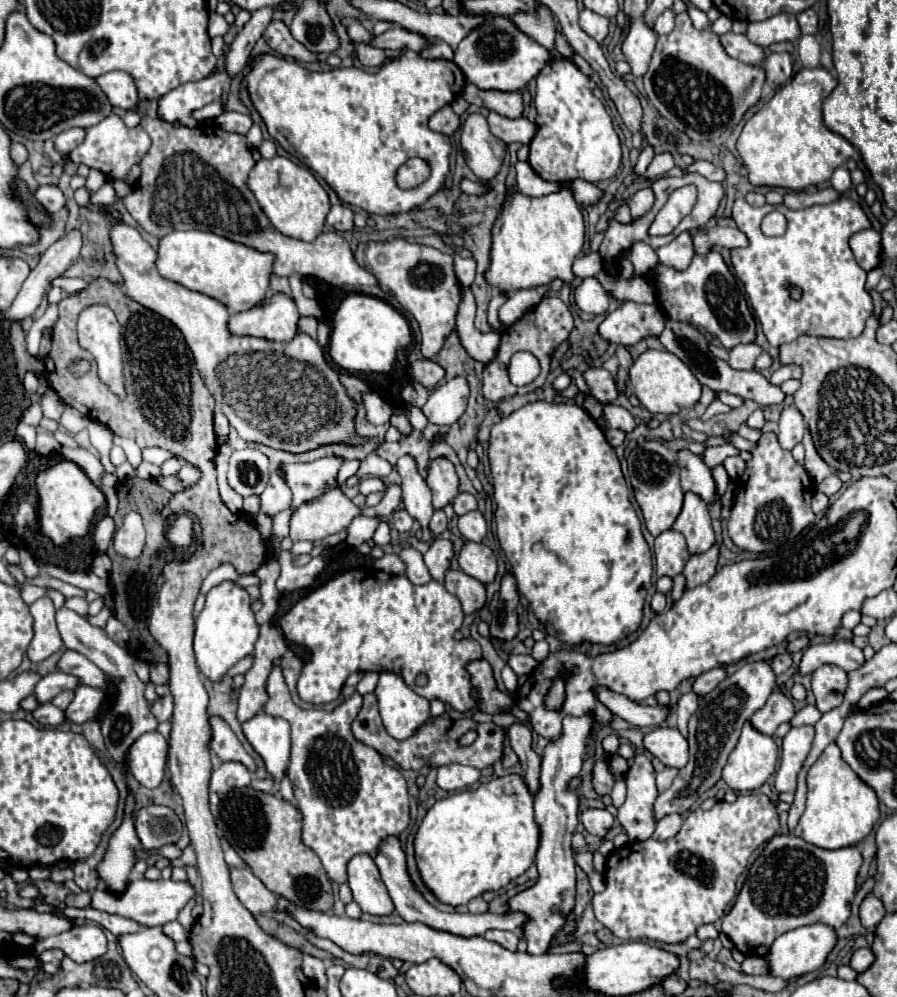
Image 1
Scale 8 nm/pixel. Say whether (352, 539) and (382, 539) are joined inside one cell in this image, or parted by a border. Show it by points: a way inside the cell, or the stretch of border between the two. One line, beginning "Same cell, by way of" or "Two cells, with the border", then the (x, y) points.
Two cells, with the border (371, 543), (373, 535), (375, 534), (375, 529), (377, 529), (377, 525), (379, 524), (379, 521), (381, 519)

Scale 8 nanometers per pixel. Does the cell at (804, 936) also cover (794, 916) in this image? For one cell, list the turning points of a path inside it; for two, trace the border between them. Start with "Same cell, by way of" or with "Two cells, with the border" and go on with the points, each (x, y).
Two cells, with the border (766, 958), (773, 943), (783, 933), (787, 933), (791, 929), (798, 929), (803, 927), (803, 925), (821, 922), (837, 930)

